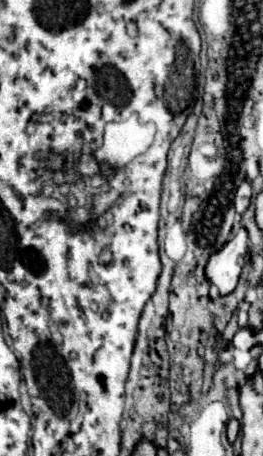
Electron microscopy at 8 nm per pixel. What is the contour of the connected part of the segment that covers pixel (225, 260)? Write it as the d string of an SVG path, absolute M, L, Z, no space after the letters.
M241 229L221 251L211 255L205 275L213 285L217 285L221 295L229 295L237 287L247 253L247 229Z

